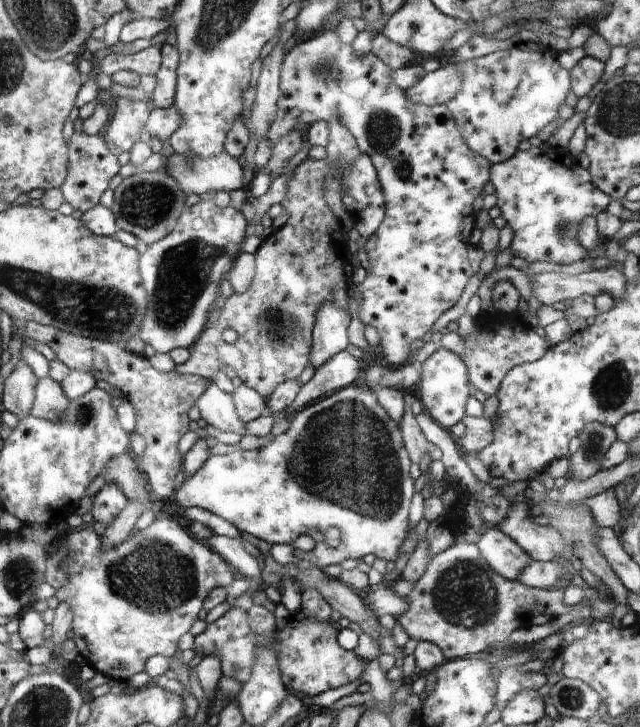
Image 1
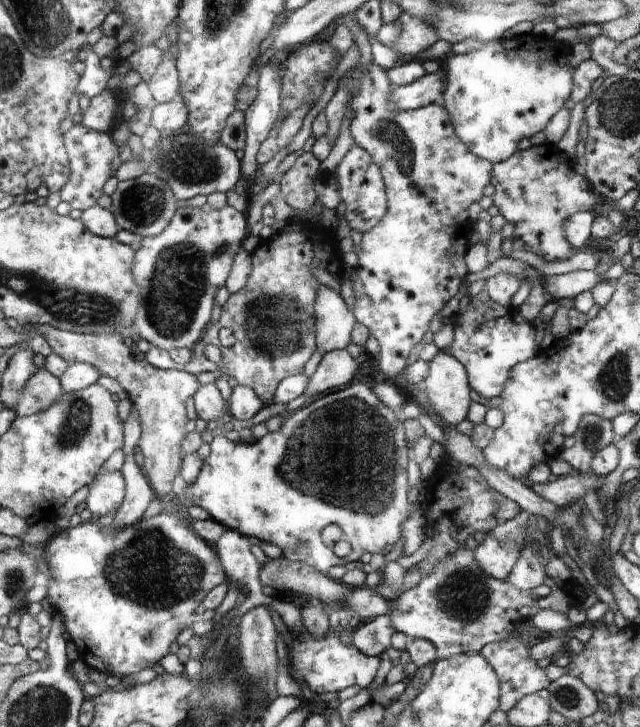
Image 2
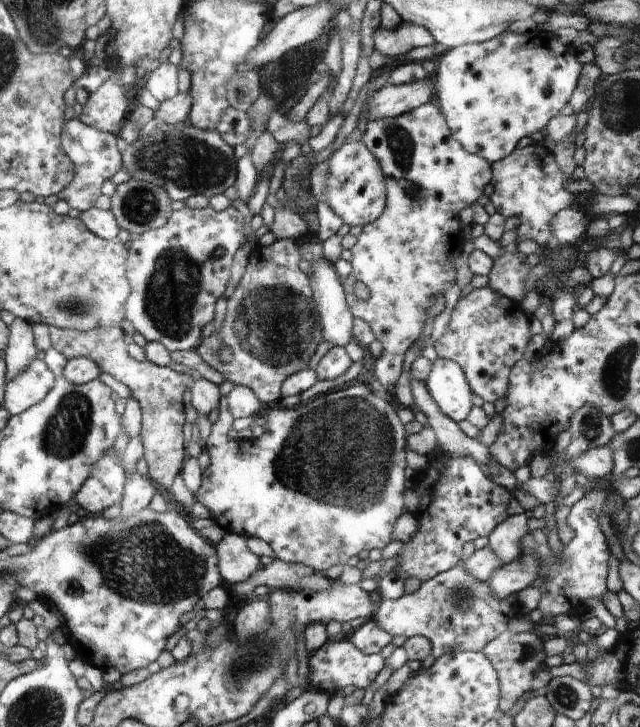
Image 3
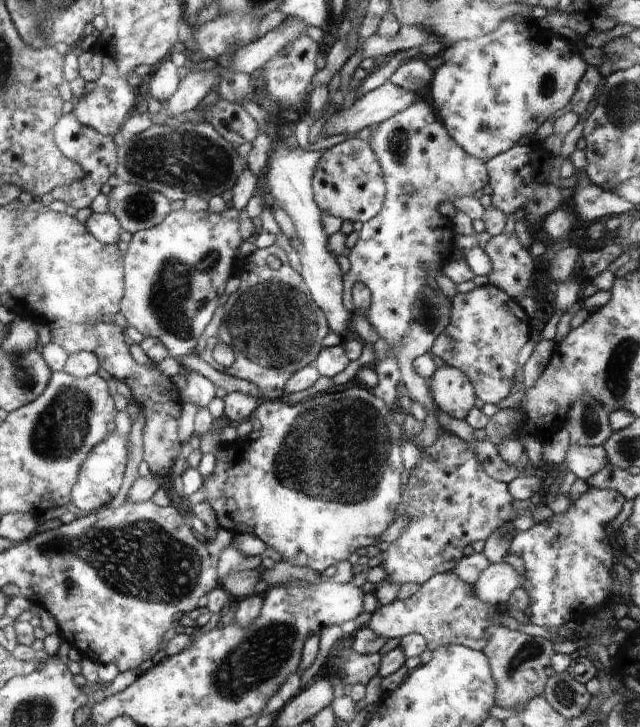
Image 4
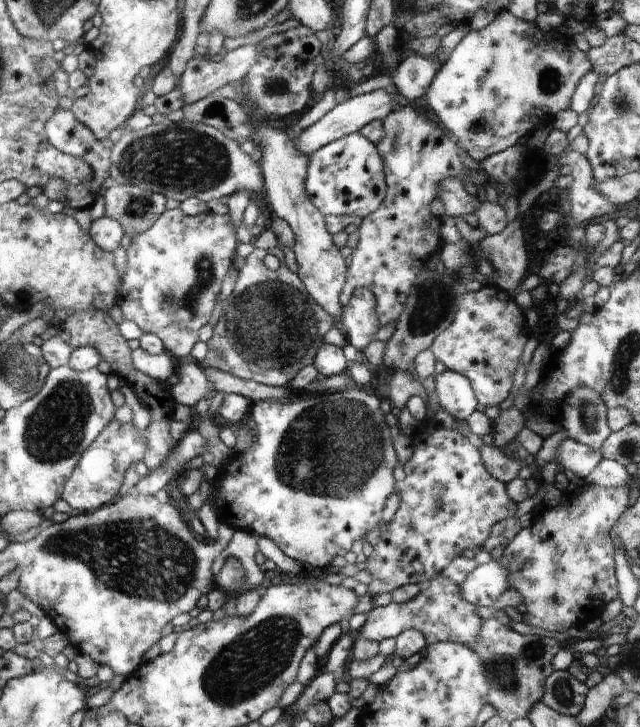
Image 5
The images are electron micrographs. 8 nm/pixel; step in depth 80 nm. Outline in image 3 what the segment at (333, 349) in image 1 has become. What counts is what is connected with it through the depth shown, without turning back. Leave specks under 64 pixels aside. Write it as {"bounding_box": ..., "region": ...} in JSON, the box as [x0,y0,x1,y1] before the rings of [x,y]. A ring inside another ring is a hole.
{"bounding_box":[308,257,352,347],"region":[[[325,257],[310,260],[312,272],[308,273],[313,290],[313,300],[317,304],[318,313],[322,316],[326,342],[345,347],[352,342],[352,310],[348,310],[344,300],[342,284],[334,268],[324,262]]]}

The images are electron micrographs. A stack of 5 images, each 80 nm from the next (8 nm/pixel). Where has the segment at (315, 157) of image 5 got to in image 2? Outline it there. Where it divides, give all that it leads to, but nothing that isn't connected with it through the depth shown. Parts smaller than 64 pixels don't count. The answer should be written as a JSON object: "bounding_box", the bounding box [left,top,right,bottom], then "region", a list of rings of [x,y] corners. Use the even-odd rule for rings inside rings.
{"bounding_box":[333,144,387,233],"region":[[[352,144],[350,150],[340,161],[333,178],[336,178],[335,181],[340,184],[340,202],[346,206],[346,221],[348,221],[350,229],[364,233],[368,232],[370,228],[374,228],[386,214],[387,195],[380,168],[372,160],[372,156],[364,148]]]}

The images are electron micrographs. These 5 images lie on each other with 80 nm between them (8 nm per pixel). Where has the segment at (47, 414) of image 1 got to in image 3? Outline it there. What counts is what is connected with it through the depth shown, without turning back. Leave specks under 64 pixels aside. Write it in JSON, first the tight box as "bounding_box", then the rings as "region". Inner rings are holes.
{"bounding_box":[2,358,55,415],"region":[[[36,358],[25,372],[13,381],[6,381],[2,406],[10,415],[29,411],[34,404],[46,399],[55,384],[55,374],[50,372],[44,360]]]}

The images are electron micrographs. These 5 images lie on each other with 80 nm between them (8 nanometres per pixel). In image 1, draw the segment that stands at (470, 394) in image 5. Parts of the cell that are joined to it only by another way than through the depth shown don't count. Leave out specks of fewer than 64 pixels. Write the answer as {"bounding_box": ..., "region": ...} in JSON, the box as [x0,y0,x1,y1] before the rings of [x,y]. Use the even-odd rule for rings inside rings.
{"bounding_box":[418,346,470,431],"region":[[[439,346],[430,358],[424,360],[421,367],[418,390],[423,411],[444,430],[450,431],[452,426],[463,421],[466,416],[466,404],[470,398],[469,383],[467,368],[462,359],[454,352]]]}

